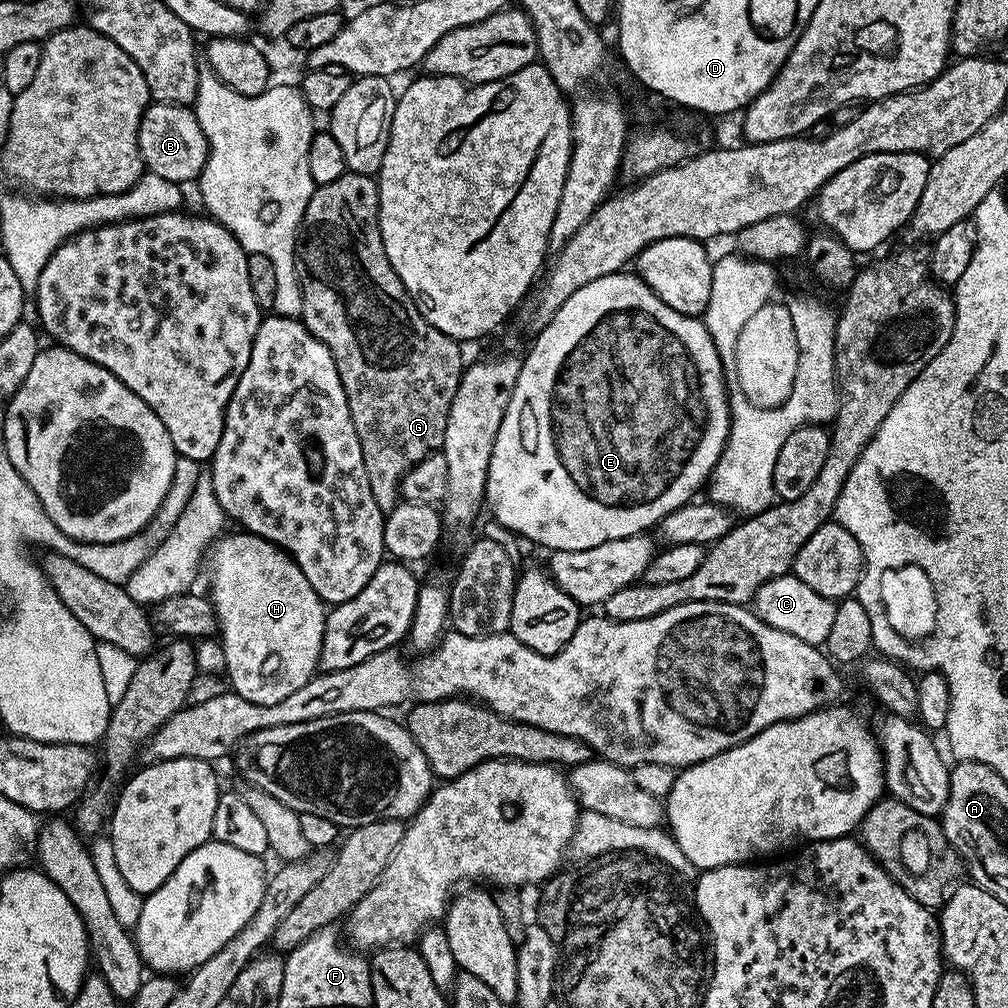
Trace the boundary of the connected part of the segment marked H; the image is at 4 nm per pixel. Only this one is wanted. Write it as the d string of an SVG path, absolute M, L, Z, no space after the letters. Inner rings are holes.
M236 530L233 536L228 534L221 535L210 548L210 557L212 556L212 594L210 601L215 612L218 625L218 643L225 652L225 673L228 678L231 691L237 692L242 698L250 702L259 704L273 704L282 702L282 698L287 698L289 694L294 694L294 690L306 686L306 682L317 675L318 665L320 663L320 651L322 650L322 638L324 637L324 618L326 615L326 605L321 600L320 595L306 582L306 574L296 565L288 553L284 552L278 545L271 544L266 538L255 536L253 532Z

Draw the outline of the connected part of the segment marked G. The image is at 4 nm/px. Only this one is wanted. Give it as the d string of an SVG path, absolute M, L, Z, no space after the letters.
M346 171L342 174L342 178L334 178L334 182L319 185L306 206L306 214L300 223L298 240L302 246L297 247L296 250L296 269L298 270L298 282L300 283L302 298L304 299L300 316L302 317L303 324L310 330L310 334L314 334L314 338L318 338L318 342L322 342L326 346L326 350L330 350L330 354L334 358L334 366L338 366L338 378L342 378L342 386L346 390L346 402L350 406L350 418L354 422L354 430L358 434L358 442L362 446L362 462L366 466L366 478L370 482L370 494L374 494L374 502L378 502L381 512L387 514L391 512L395 504L401 499L400 484L404 481L404 477L408 475L412 467L418 462L425 460L427 456L431 456L433 452L439 450L442 446L444 435L446 434L446 418L450 418L450 402L454 402L454 394L458 390L460 380L464 376L466 359L464 360L463 354L460 353L461 345L457 341L451 340L449 336L442 334L442 330L430 326L430 322L426 322L426 318L422 318L422 314L418 310L418 306L410 298L406 286L402 286L402 278L398 278L398 274L394 274L394 266L390 266L390 258L386 258L386 246L382 246L382 234L380 233L380 185L373 177Z

